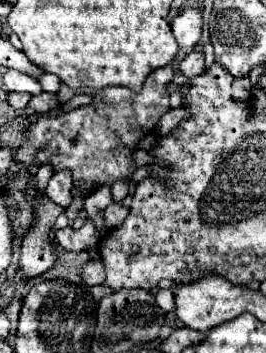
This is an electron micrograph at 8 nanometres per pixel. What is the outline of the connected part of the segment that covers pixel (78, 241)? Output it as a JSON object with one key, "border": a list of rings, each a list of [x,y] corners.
{"border":[[[85,221],[81,229],[57,229],[55,231],[55,241],[65,249],[65,251],[73,251],[73,253],[81,253],[81,251],[89,251],[93,247],[97,247],[99,243],[99,235],[93,227],[91,221]]]}

